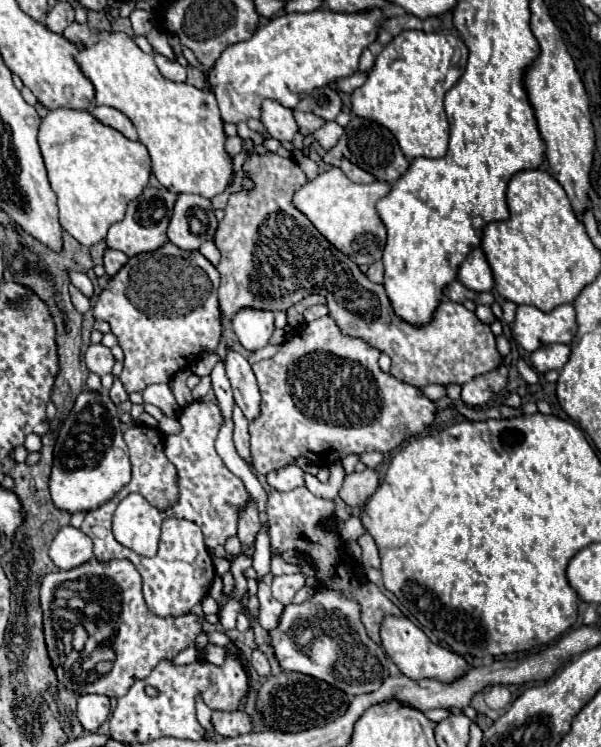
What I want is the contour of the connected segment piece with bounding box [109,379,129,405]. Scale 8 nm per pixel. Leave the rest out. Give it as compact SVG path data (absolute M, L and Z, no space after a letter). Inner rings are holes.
M115 379L115 383L113 383L113 387L111 387L111 391L109 391L109 395L111 395L111 399L113 399L113 401L115 401L117 405L129 399L129 395L127 395L127 391L123 389L123 383L121 383L119 379Z

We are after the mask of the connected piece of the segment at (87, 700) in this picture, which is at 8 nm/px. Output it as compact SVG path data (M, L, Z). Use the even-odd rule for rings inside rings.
M83 695L77 699L77 717L85 731L97 731L109 719L111 707L105 695Z

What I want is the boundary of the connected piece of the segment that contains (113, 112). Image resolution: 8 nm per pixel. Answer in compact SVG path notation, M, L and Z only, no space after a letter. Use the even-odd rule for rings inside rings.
M97 105L97 107L93 107L91 115L93 115L97 121L101 121L103 125L109 125L109 127L117 129L119 133L123 133L127 139L137 139L137 131L135 131L133 123L131 123L121 111L117 111L117 109L113 109L113 107Z

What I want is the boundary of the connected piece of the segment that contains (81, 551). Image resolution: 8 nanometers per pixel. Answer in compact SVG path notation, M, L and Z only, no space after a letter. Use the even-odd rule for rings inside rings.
M67 525L53 539L49 557L59 569L73 569L93 559L93 543L81 529Z

